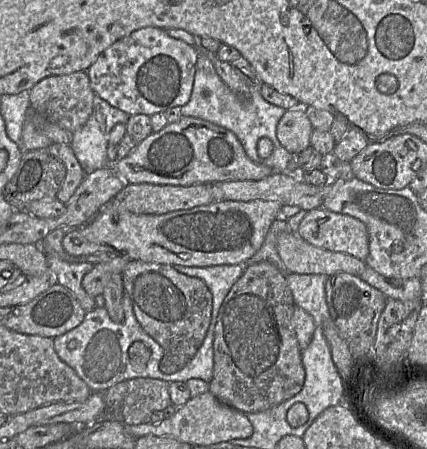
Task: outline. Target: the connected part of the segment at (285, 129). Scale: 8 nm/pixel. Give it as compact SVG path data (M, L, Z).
M300 106L286 110L278 122L276 135L288 152L298 154L310 147L313 129L304 107Z

